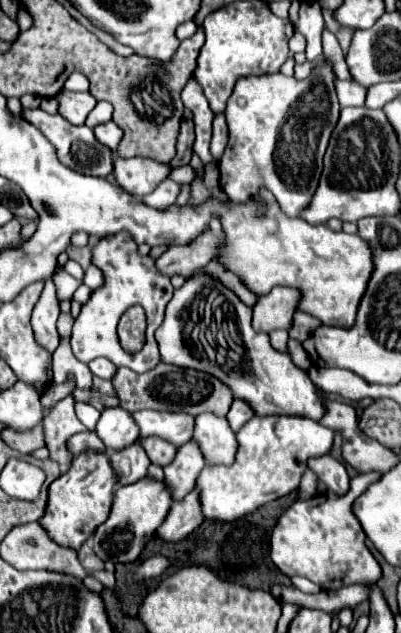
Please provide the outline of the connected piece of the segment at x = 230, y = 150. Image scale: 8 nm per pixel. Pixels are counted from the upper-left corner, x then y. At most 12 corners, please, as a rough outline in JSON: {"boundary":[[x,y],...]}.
{"boundary":[[333,62],[243,76],[221,188],[287,216],[317,190],[339,120]]}

